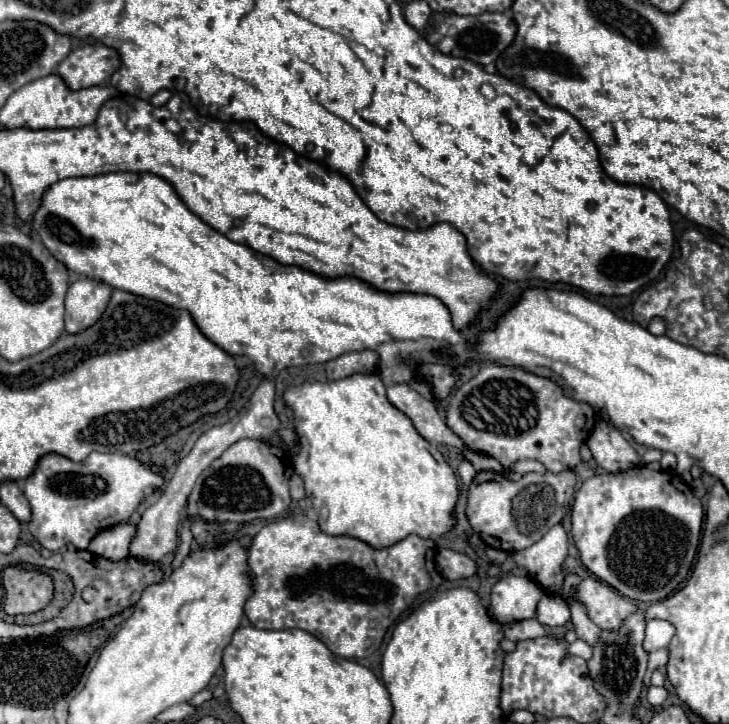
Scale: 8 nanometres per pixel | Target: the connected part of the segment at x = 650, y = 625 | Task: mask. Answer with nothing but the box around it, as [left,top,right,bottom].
[643,620,675,652]

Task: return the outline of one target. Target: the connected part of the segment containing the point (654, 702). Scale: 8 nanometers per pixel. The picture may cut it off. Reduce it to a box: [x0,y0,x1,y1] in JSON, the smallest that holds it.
[647,686,667,706]

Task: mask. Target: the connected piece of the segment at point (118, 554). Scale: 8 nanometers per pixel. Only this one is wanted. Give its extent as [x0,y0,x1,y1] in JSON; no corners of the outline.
[89,522,135,560]

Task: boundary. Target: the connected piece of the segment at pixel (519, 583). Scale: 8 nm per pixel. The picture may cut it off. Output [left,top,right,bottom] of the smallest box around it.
[489,574,543,624]

